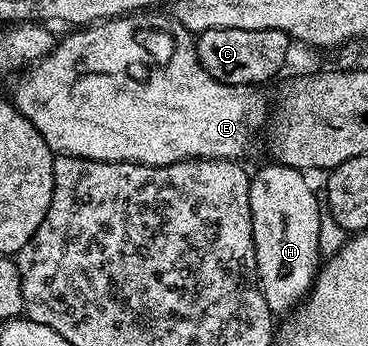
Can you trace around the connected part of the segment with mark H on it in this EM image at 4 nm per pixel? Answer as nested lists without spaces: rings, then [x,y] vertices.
[[[270,162],[259,173],[251,176],[249,206],[253,222],[253,242],[255,243],[255,274],[259,277],[259,289],[272,313],[287,314],[310,293],[311,283],[321,267],[318,235],[321,223],[321,200],[315,197],[313,189],[298,168],[286,168],[284,164]]]

